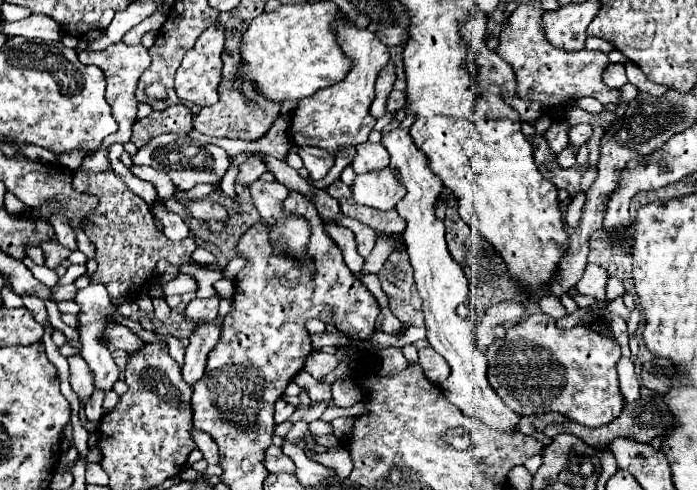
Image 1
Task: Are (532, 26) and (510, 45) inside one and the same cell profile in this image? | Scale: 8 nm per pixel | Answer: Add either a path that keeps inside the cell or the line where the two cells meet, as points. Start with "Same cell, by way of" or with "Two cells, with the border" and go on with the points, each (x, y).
Same cell, by way of (523, 39)

